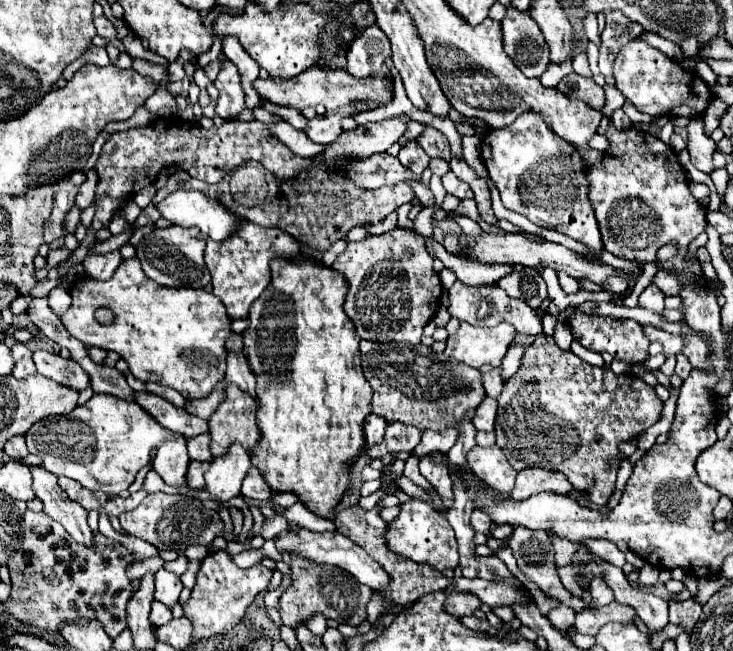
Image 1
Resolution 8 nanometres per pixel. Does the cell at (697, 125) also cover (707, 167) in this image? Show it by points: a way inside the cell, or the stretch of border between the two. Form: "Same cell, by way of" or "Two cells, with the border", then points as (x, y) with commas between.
Same cell, by way of (696, 146)

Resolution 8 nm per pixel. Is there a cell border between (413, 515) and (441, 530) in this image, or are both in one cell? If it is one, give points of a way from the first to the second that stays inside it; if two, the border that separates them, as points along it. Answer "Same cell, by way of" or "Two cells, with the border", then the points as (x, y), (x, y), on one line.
Same cell, by way of (429, 522)

